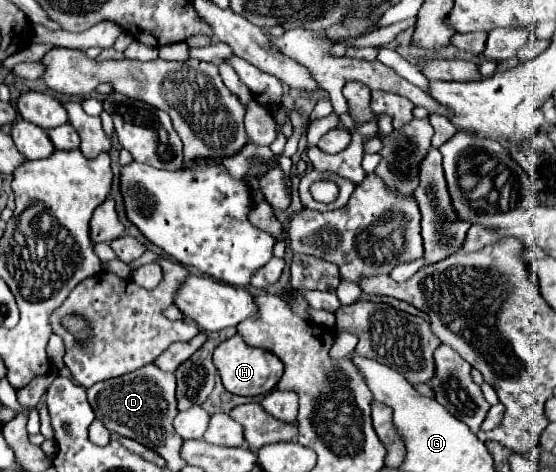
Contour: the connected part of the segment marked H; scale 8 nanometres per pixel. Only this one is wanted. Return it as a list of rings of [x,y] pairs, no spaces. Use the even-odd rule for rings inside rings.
[[[238,335],[222,341],[214,349],[214,365],[218,367],[218,373],[222,377],[226,391],[234,395],[246,395],[246,397],[270,393],[276,387],[276,383],[280,381],[282,371],[284,371],[284,365],[276,355],[272,355],[270,351],[246,345]]]

